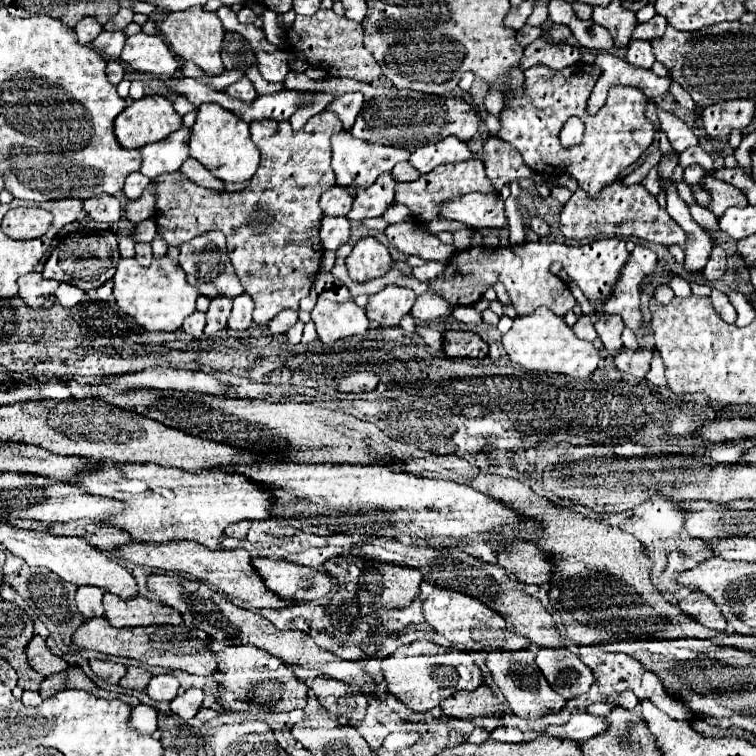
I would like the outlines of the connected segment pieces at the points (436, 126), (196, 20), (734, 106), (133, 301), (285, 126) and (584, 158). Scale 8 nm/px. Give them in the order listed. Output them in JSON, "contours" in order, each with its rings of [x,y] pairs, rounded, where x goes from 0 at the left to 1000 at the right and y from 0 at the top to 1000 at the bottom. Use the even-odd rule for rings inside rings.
{"contours":[[[[384,93],[378,99],[376,112],[380,118],[398,120],[433,120],[451,127],[462,122],[478,122],[483,126],[483,139],[464,171],[464,179],[472,184],[483,184],[491,189],[507,189],[515,194],[530,197],[552,197],[557,192],[578,189],[594,179],[602,179],[610,187],[623,187],[634,168],[631,147],[612,131],[599,128],[581,128],[581,126],[562,126],[554,131],[549,120],[528,120],[515,115],[496,115],[458,102],[437,102],[426,107],[415,107],[403,97]]],[[[253,9],[245,15],[229,15],[218,22],[218,28],[210,33],[210,38],[237,78],[255,81],[263,91],[269,91],[271,99],[298,97],[295,81],[292,81],[298,41],[295,41],[292,28],[284,17],[274,17],[266,9]]],[[[972,131],[972,134],[954,134],[948,139],[933,142],[930,168],[940,184],[962,187],[967,173],[985,171],[996,160],[996,131]]],[[[224,340],[202,343],[200,353],[187,353],[181,343],[160,343],[152,374],[152,398],[163,414],[179,422],[179,427],[194,438],[234,438],[239,435],[245,419],[250,419],[261,406],[261,382],[247,374],[245,361]]],[[[430,144],[411,155],[396,173],[388,173],[382,160],[337,160],[329,168],[332,184],[340,187],[340,197],[345,200],[345,218],[332,237],[332,245],[316,255],[284,255],[255,242],[239,226],[205,234],[205,295],[208,308],[229,327],[237,327],[282,303],[295,306],[311,364],[316,366],[324,388],[329,388],[337,398],[335,425],[340,430],[351,430],[374,409],[396,409],[396,398],[409,390],[411,374],[422,361],[427,340],[427,329],[422,327],[426,284],[422,263],[427,253],[443,247],[443,231],[438,224],[438,179],[454,173],[454,165],[440,147]]],[[[761,83],[742,94],[721,86],[705,86],[694,91],[692,123],[673,126],[660,152],[663,168],[655,181],[676,189],[692,208],[694,218],[713,231],[739,234],[755,231],[766,239],[766,247],[787,261],[800,245],[808,245],[816,231],[840,216],[864,187],[864,163],[853,155],[856,128],[837,115],[813,112],[806,118],[803,136],[782,155],[776,152],[776,131],[790,110],[795,94],[790,86]],[[753,155],[766,155],[774,165],[771,187],[758,194],[739,189],[739,173]]]]}

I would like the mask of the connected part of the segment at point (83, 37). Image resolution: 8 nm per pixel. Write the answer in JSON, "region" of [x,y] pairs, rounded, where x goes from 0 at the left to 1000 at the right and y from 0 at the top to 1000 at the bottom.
{"region":[[[112,22],[107,30],[102,30],[102,33],[97,36],[97,41],[99,41],[102,54],[104,54],[107,60],[118,60],[118,57],[136,41],[136,33],[134,33],[128,25],[123,25],[123,22]]]}

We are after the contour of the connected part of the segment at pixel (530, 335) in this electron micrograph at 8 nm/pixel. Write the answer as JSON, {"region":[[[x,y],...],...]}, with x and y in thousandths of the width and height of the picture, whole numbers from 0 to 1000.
{"region":[[[713,406],[702,417],[684,419],[679,425],[679,433],[665,443],[665,459],[673,475],[697,491],[745,493],[759,501],[779,499],[792,480],[792,467],[787,464],[784,454],[763,448],[755,433],[747,430],[745,419],[737,419],[721,406]]]}

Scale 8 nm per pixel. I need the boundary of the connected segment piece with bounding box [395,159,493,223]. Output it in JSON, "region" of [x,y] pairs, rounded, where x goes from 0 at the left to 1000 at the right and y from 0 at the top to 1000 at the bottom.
{"region":[[[620,210],[599,218],[581,218],[565,231],[557,231],[544,242],[525,242],[522,266],[538,271],[554,295],[565,295],[567,290],[581,284],[581,271],[594,261],[607,261],[615,255],[652,255],[649,237],[642,231],[642,218],[634,210]]]}

